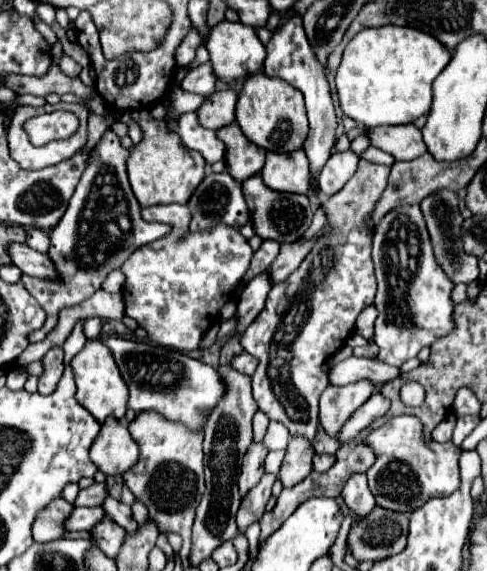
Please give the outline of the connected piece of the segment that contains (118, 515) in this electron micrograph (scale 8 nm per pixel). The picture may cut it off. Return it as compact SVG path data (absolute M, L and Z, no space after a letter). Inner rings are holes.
M107 496L107 500L103 500L101 508L105 510L105 514L115 520L119 526L123 526L129 534L133 534L137 530L137 522L133 520L133 514L131 514L131 508L111 496Z

